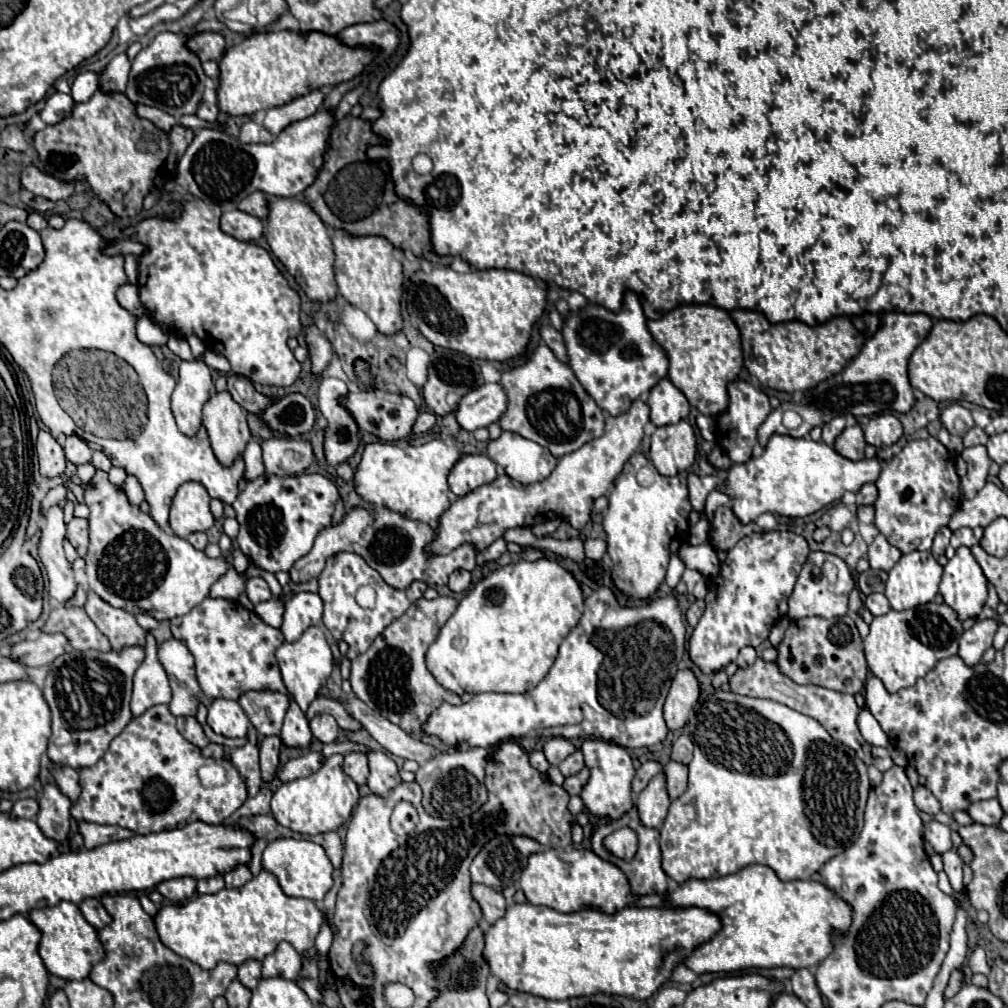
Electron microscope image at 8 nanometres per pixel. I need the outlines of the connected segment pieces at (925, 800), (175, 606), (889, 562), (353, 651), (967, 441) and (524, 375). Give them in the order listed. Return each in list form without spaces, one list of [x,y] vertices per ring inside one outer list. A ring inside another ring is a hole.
[[[920,785],[920,787],[914,789],[914,803],[916,803],[916,807],[918,807],[920,811],[924,811],[924,813],[928,813],[928,815],[936,815],[936,813],[940,811],[938,799],[936,799],[924,785]]]
[[[96,471],[84,493],[90,507],[90,549],[84,557],[90,589],[108,605],[126,611],[144,611],[158,621],[186,615],[208,597],[210,585],[230,567],[224,557],[210,559],[186,539],[156,525],[156,521],[130,505],[124,489],[108,481],[108,473]]]
[[[876,535],[868,547],[868,561],[872,569],[890,571],[900,561],[900,557],[902,553],[896,547],[892,547],[884,535]]]
[[[336,553],[326,561],[324,571],[318,577],[320,581],[320,599],[324,603],[324,615],[322,621],[328,627],[328,631],[332,633],[332,637],[336,641],[346,641],[350,645],[346,657],[354,659],[360,653],[364,653],[372,641],[398,617],[402,617],[406,613],[406,609],[418,601],[422,597],[422,593],[426,591],[426,583],[414,581],[408,589],[392,589],[382,577],[380,573],[376,573],[376,569],[372,569],[360,555],[356,553]],[[362,585],[370,585],[376,591],[376,607],[374,609],[362,609],[356,601],[356,589]]]
[[[972,427],[964,435],[964,447],[974,447],[974,445],[984,445],[988,441],[988,435],[984,433],[982,427]]]
[[[540,345],[528,363],[502,373],[502,387],[508,395],[508,409],[500,419],[500,427],[550,449],[554,457],[572,453],[594,437],[600,437],[604,433],[604,413],[576,377],[572,395],[572,377],[572,369],[560,363],[546,345]]]

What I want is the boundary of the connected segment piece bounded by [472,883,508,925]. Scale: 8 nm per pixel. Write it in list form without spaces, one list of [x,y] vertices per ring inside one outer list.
[[[472,885],[472,897],[480,903],[480,909],[482,909],[482,915],[484,915],[484,921],[488,925],[494,925],[500,917],[504,917],[508,905],[506,905],[506,899],[502,897],[502,893],[496,893],[492,891],[490,887],[486,885]]]

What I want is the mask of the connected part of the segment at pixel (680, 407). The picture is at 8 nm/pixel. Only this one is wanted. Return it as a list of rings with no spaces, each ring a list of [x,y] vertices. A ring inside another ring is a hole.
[[[666,377],[650,391],[648,407],[650,407],[650,421],[658,427],[678,423],[678,421],[686,419],[690,413],[688,399]]]

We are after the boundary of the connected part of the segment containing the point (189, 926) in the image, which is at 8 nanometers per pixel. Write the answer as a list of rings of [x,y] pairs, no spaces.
[[[262,869],[258,877],[240,889],[222,889],[216,895],[198,895],[182,905],[164,905],[154,923],[160,941],[168,949],[202,969],[212,969],[220,961],[230,965],[240,965],[248,959],[262,961],[276,951],[280,941],[288,941],[302,955],[314,947],[324,913],[310,899],[284,895],[276,877]]]

